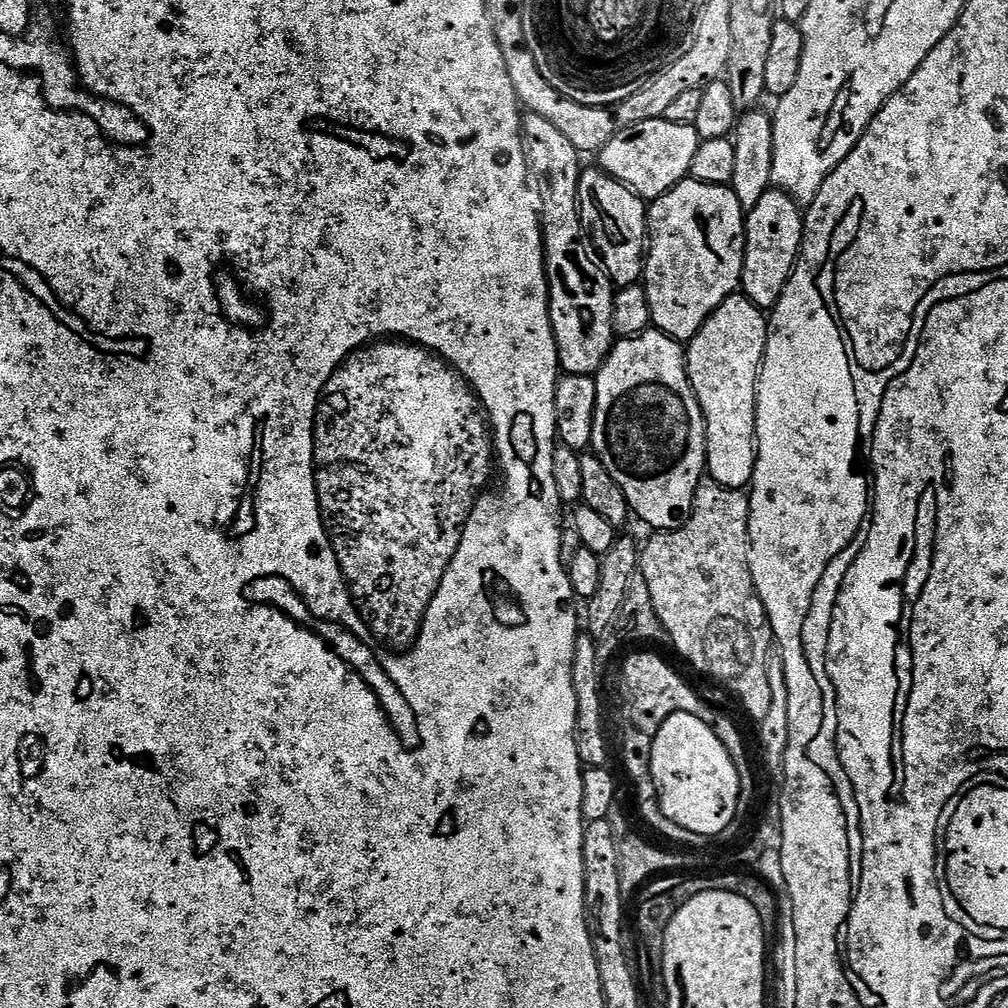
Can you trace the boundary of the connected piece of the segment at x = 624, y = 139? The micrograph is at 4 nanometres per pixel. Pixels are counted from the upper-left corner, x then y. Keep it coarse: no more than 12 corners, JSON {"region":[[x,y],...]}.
{"region":[[638,122],[600,148],[598,167],[641,200],[688,176],[695,124]]}

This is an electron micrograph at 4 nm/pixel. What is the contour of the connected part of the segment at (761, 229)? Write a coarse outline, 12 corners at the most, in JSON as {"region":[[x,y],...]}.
{"region":[[779,188],[744,222],[743,295],[776,307],[803,241],[801,205]]}

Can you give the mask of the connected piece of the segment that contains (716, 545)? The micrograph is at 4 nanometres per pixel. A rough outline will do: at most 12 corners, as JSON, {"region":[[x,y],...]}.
{"region":[[700,481],[638,571],[671,647],[770,714],[748,496]]}

